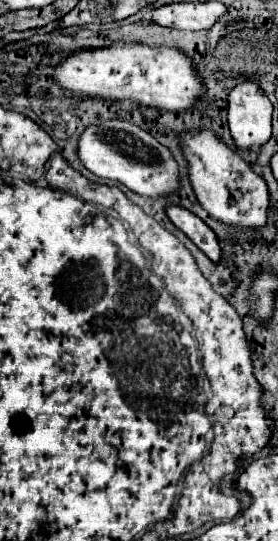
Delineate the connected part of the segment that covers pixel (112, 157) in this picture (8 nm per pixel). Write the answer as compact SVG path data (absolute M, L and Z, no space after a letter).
M106 120L106 126L90 124L78 138L76 154L84 168L88 168L92 174L122 182L126 188L146 198L160 198L180 188L178 164L174 162L170 150L132 122Z

